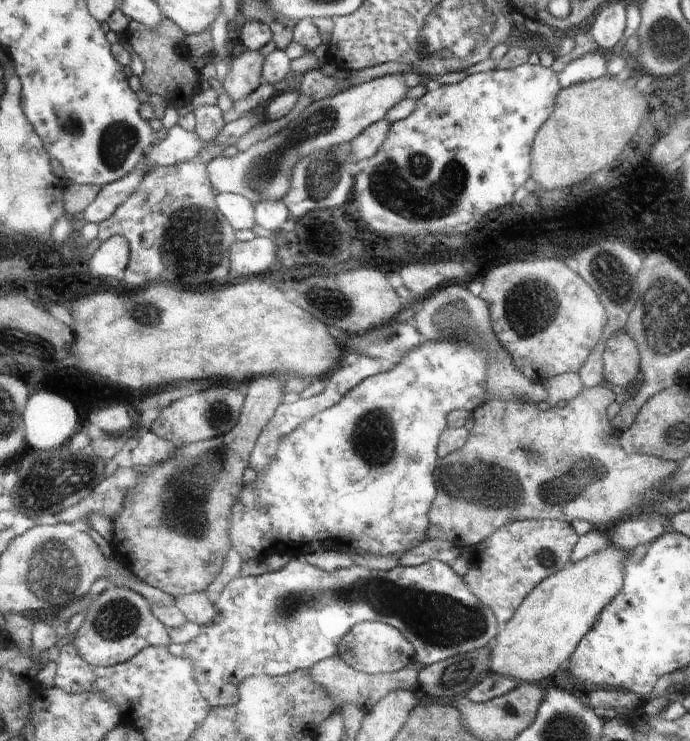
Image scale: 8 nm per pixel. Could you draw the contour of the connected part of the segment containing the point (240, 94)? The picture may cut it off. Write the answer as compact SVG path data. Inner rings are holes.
M246 50L229 58L228 74L222 80L226 94L233 101L246 98L262 82L264 56L258 51Z

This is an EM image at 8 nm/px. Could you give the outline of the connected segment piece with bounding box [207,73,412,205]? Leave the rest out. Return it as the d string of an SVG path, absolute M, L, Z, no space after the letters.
M394 73L350 87L332 98L312 102L278 134L254 144L248 150L238 151L234 156L220 155L207 163L212 186L221 193L244 196L253 205L262 202L264 198L280 200L288 193L292 170L302 158L354 140L368 126L382 120L410 89L410 76Z

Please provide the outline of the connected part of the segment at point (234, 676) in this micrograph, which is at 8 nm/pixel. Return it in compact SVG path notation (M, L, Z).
M291 557L290 562L280 570L266 572L257 576L238 576L236 580L230 580L224 587L224 590L220 592L220 596L216 599L214 610L218 612L216 620L214 620L212 624L202 626L198 636L184 644L172 643L168 645L168 652L170 652L172 656L176 658L190 658L190 660L194 662L196 680L198 680L200 690L203 692L204 698L207 699L211 707L235 705L239 701L239 687L243 684L243 681L248 677L256 676L256 674L282 676L295 672L295 670L298 669L312 670L312 666L317 662L338 654L339 644L360 621L378 621L396 627L396 630L399 630L404 635L404 638L407 638L408 642L411 642L412 646L415 646L414 660L418 662L418 664L422 664L423 667L435 662L440 662L451 656L458 656L458 654L470 652L470 650L480 650L480 648L488 646L488 640L494 638L494 634L498 633L496 629L498 619L495 616L495 612L490 610L490 606L486 606L484 602L481 602L480 598L476 598L476 594L472 594L472 588L468 586L468 582L464 580L464 576L460 576L455 572L452 568L452 564L440 560L430 560L415 567L397 565L387 571L354 565L350 566L350 568L336 570L336 572L328 574L326 570L316 568L312 565L307 558Z

